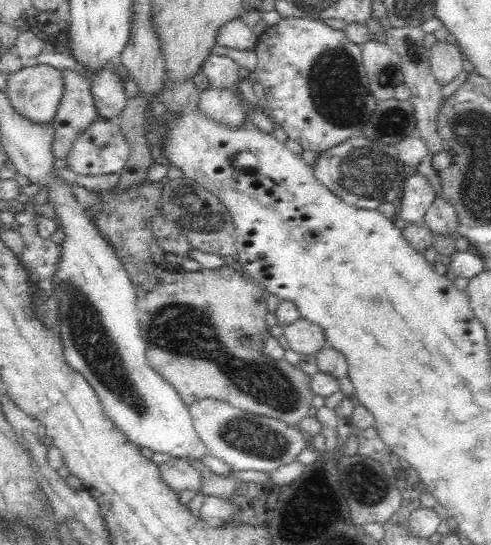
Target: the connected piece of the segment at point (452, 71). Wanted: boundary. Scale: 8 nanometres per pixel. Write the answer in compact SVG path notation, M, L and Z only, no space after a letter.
M437 41L429 50L430 68L437 83L442 86L447 85L463 71L465 57L457 43Z

